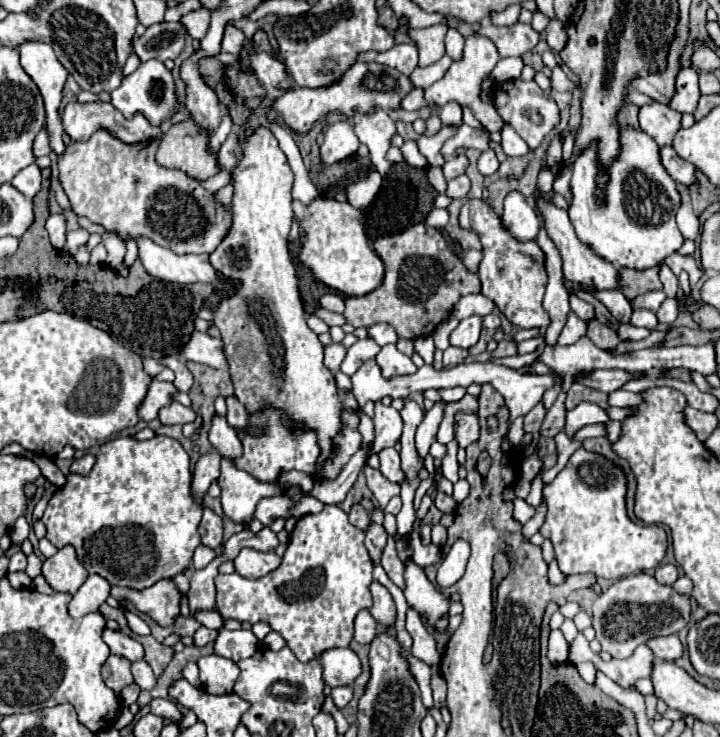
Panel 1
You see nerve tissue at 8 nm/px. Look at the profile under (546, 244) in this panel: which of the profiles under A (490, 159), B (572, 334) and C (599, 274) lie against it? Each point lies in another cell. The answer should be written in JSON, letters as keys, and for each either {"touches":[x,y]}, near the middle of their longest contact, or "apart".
{"A":"apart","B":{"touches":[563,328]},"C":{"touches":[553,241]}}

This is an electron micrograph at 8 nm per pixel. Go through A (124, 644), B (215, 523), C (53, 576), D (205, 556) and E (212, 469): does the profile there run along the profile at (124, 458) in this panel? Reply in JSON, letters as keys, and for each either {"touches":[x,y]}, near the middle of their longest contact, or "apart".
{"A":"apart","B":{"touches":[198,525]},"C":{"touches":[76,556]},"D":{"touches":[192,556]},"E":{"touches":[190,492]}}

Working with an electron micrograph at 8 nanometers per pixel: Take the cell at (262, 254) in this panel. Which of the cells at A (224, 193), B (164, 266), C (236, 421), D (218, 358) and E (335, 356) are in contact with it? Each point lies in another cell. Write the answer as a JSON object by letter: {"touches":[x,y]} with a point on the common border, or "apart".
{"A":{"touches":[233,195]},"B":{"touches":[212,266]},"C":{"touches":[242,402]},"D":{"touches":[223,353]},"E":{"touches":[324,363]}}

